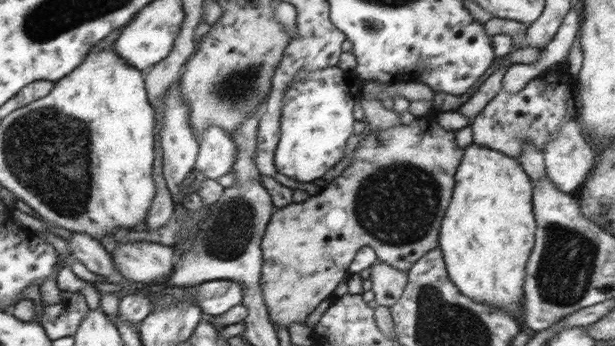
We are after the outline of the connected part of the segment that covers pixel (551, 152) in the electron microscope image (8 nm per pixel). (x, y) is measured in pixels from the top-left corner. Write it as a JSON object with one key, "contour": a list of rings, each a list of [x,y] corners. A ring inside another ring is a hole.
{"contour":[[[572,119],[562,123],[560,131],[554,133],[552,141],[548,141],[544,147],[543,158],[547,177],[562,193],[575,194],[588,177],[589,170],[596,164],[594,148],[582,135],[575,119]]]}

